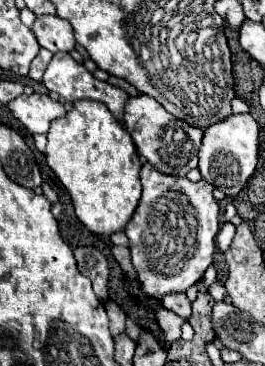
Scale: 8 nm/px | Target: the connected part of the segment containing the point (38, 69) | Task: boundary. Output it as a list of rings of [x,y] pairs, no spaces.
[[[40,48],[39,55],[33,59],[31,63],[31,71],[29,71],[29,79],[33,81],[41,81],[43,74],[53,57],[53,53],[45,48]]]

